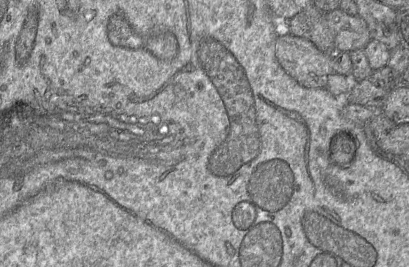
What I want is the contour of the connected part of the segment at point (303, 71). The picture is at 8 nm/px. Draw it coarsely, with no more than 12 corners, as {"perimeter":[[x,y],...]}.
{"perimeter":[[283,31],[275,55],[304,87],[326,88],[330,55]]}

